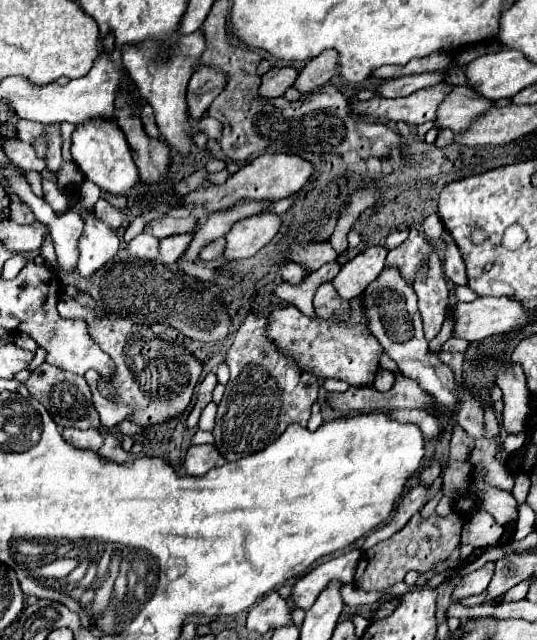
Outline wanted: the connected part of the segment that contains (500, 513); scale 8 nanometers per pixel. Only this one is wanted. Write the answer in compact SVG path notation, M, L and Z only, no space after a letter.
M477 466L475 472L473 472L473 488L471 492L477 498L477 506L487 510L495 522L499 526L505 526L509 522L515 522L517 520L517 502L513 498L511 492L507 490L501 490L501 488L495 488L491 484L487 484L483 480L483 474L485 474L485 468Z

